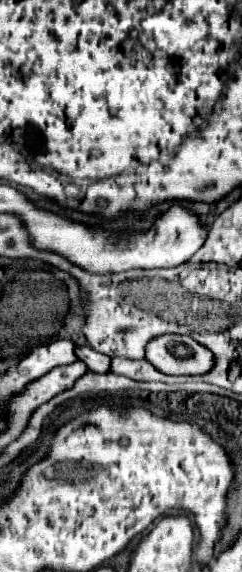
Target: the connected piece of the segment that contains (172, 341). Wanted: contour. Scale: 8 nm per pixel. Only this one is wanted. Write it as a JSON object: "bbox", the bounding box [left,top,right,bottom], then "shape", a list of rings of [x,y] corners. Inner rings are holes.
{"bbox":[146,334,212,374],"shape":[[[166,334],[146,344],[146,360],[164,374],[204,374],[212,368],[212,352],[190,336]]]}

